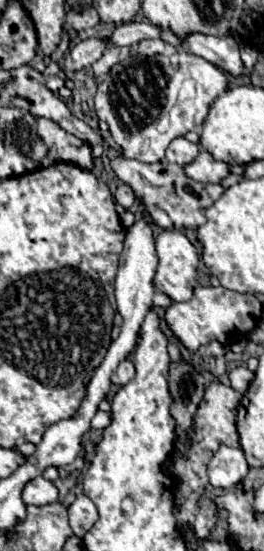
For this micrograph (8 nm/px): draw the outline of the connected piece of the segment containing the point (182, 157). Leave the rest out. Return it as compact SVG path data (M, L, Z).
M174 138L174 142L170 142L170 146L166 148L166 160L174 164L188 164L196 158L198 150L198 144L188 142L186 138Z

